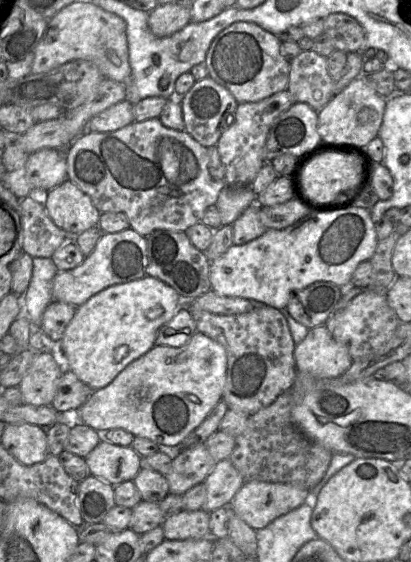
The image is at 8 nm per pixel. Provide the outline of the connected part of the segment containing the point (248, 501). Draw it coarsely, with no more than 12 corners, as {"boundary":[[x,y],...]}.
{"boundary":[[245,482],[230,508],[259,530],[310,501],[289,483]]}

